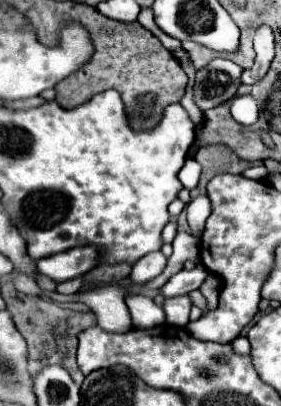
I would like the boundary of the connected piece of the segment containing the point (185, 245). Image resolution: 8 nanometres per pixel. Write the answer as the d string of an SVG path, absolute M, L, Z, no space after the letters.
M178 232L176 238L174 238L174 242L172 242L172 246L174 246L174 252L172 252L172 256L168 258L168 266L164 268L164 272L162 272L160 276L156 276L154 280L148 282L150 288L162 288L176 272L182 270L182 266L184 266L186 260L200 262L200 258L198 258L198 242L196 242L196 236L186 234L186 232Z

